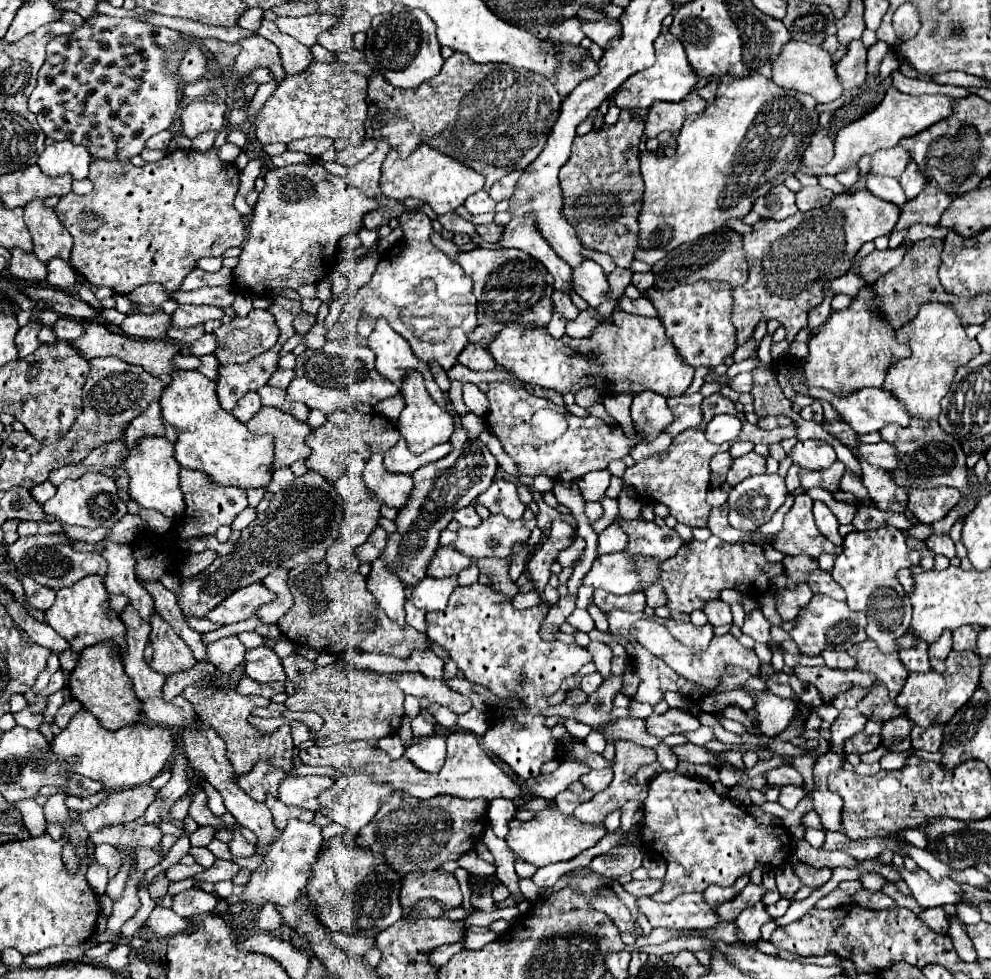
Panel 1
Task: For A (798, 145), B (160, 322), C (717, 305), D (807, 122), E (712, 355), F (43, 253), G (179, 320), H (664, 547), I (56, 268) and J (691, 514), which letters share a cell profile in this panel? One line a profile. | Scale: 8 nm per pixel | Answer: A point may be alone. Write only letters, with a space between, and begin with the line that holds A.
A D
B
C E
F
G
H
I
J

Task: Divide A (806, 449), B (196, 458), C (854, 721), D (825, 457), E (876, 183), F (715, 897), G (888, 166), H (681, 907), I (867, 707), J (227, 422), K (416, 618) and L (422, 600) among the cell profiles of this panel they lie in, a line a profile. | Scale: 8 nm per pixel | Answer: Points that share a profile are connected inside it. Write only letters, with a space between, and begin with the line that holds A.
A D
B J
C
E
F
G
H
I
K
L

